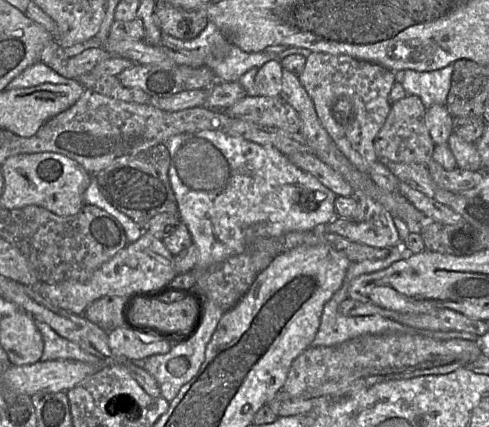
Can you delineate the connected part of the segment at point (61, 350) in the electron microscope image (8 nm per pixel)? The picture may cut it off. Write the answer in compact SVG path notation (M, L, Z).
M37 319L34 320L39 332L42 335L44 344L41 356L42 361L76 360L95 366L103 366L103 363L105 363L98 357L84 351L76 343L58 335L45 322Z

